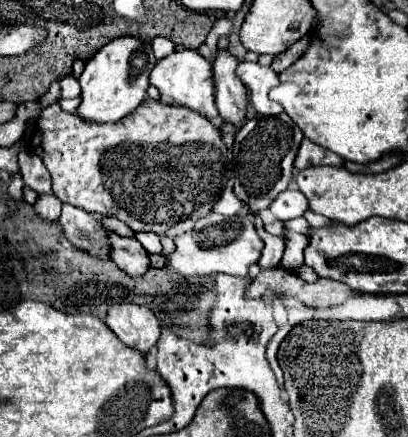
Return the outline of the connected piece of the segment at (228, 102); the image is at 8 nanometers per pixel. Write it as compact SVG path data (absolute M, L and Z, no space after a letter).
M219 51L213 63L215 101L219 115L225 123L239 125L247 113L247 89L235 75L237 59L229 51Z

